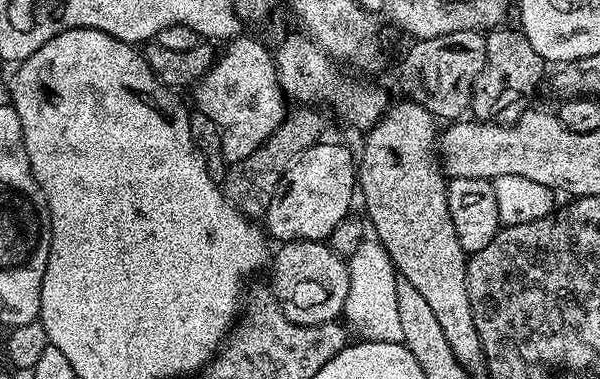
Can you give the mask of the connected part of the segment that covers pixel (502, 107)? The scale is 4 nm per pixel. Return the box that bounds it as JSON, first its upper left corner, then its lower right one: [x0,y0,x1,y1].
[470,29,544,123]

